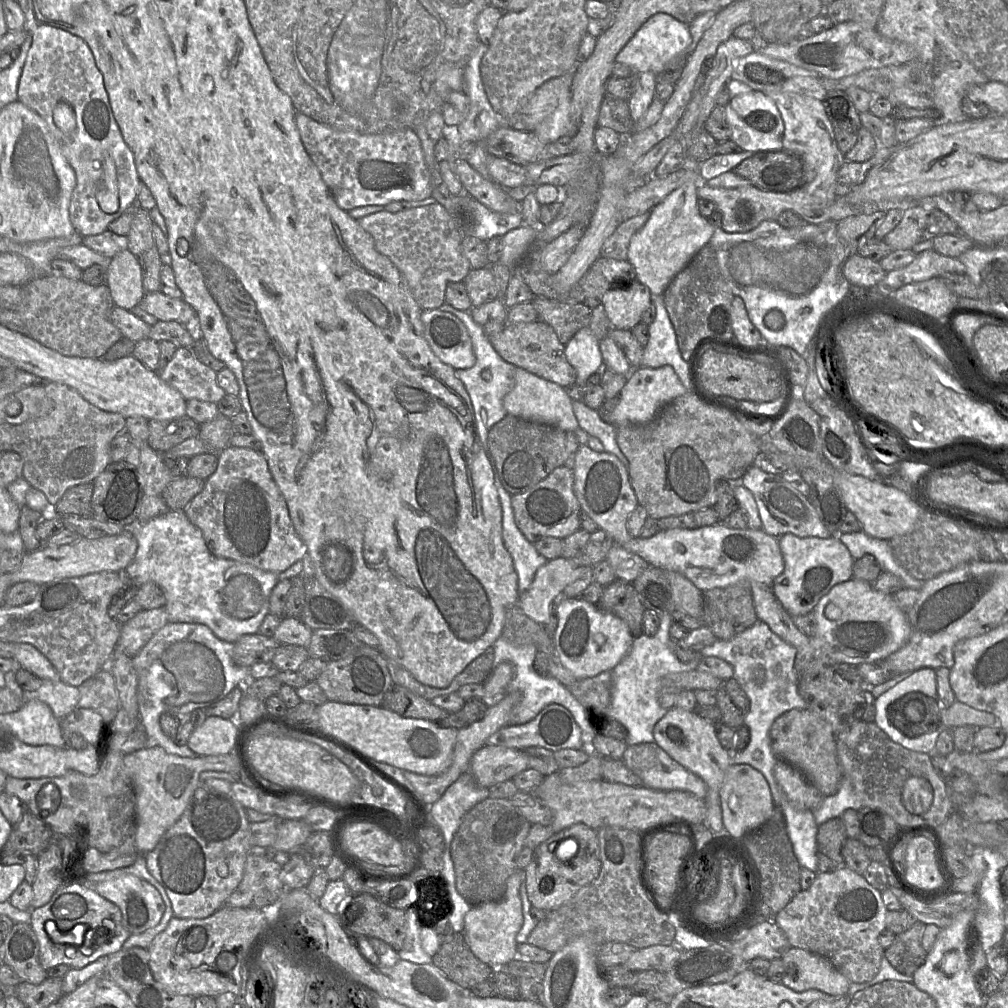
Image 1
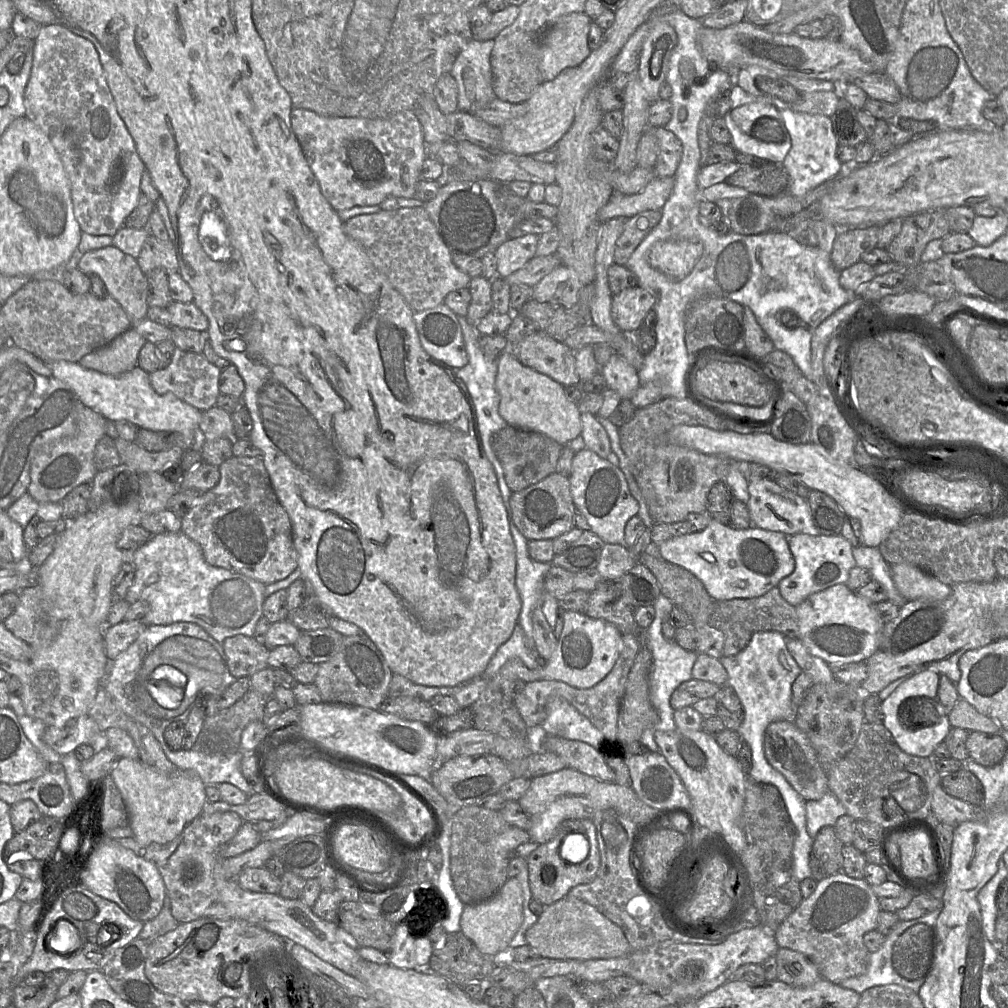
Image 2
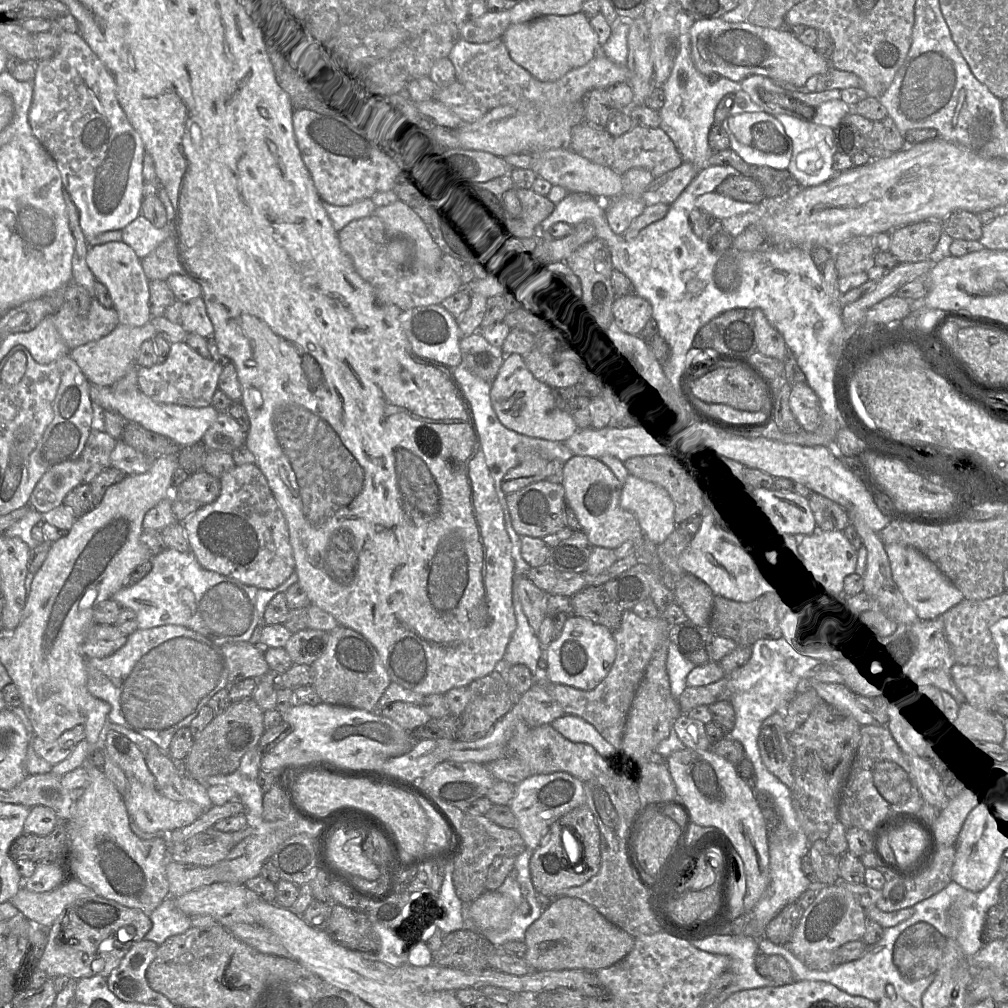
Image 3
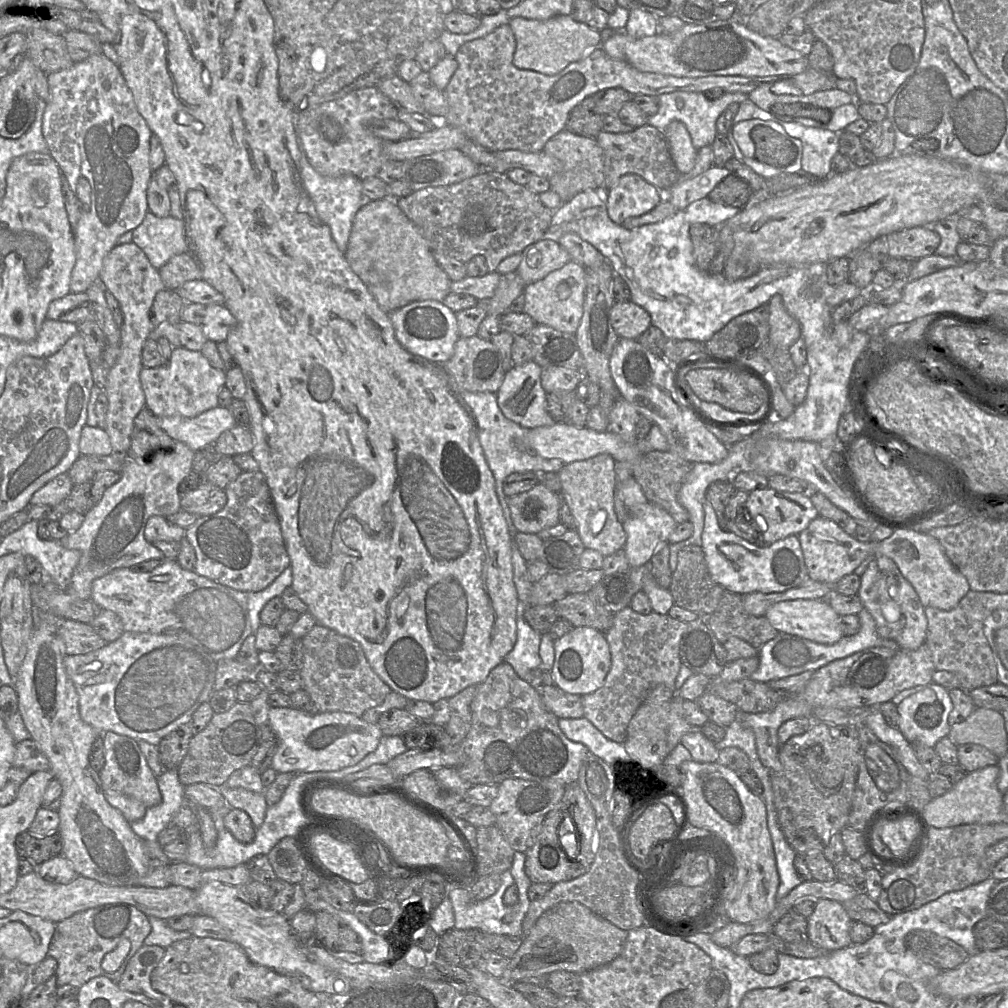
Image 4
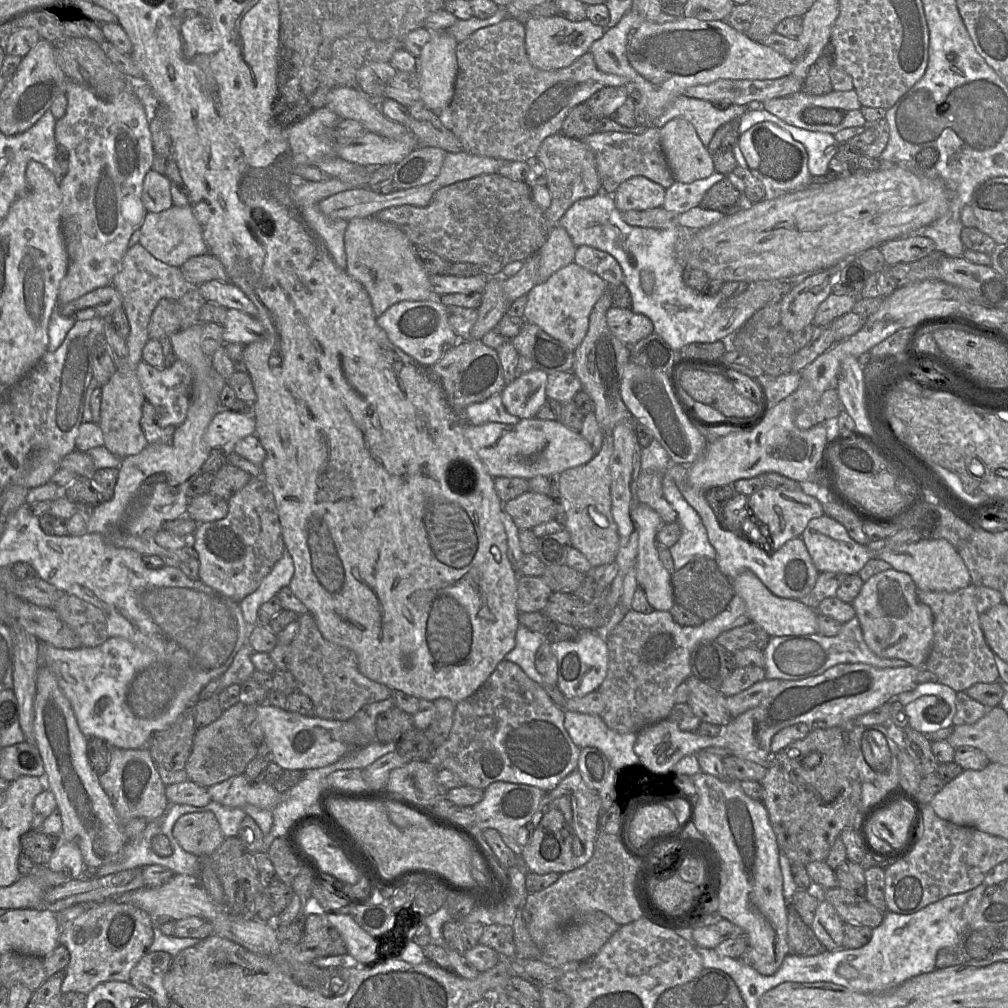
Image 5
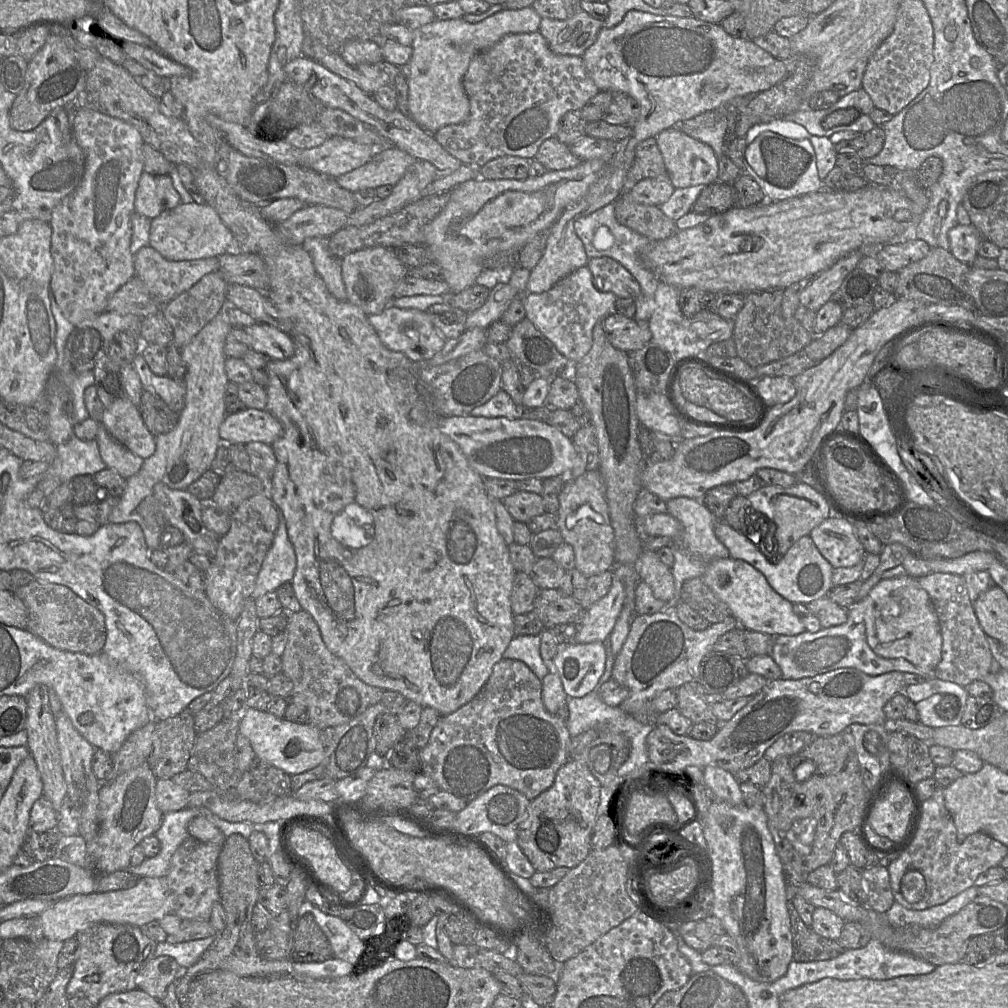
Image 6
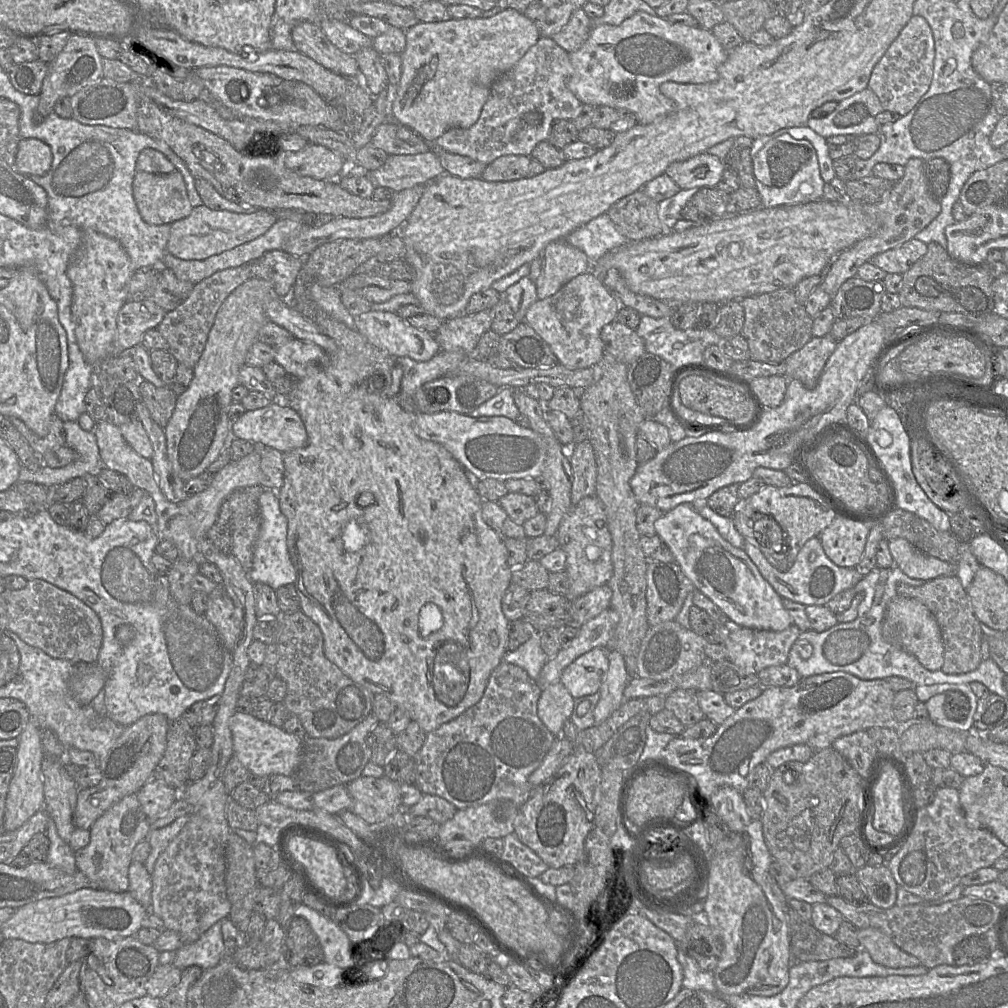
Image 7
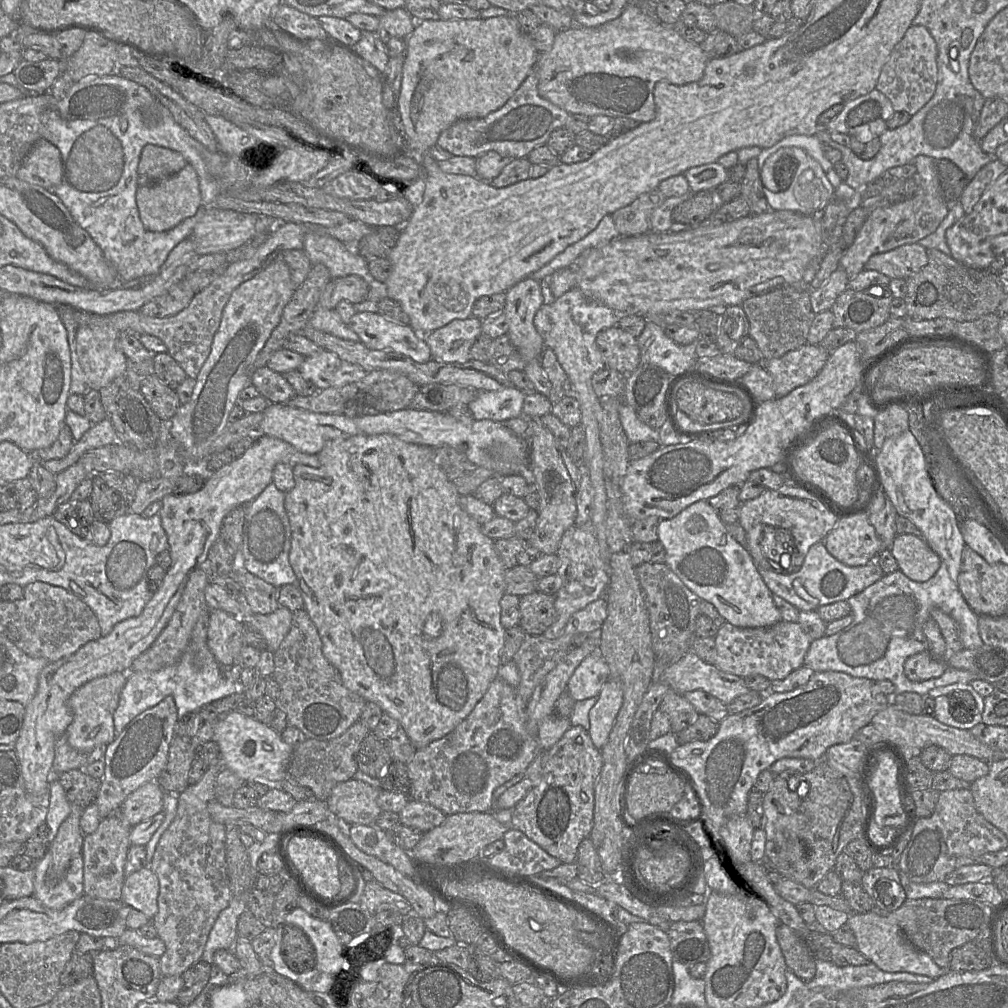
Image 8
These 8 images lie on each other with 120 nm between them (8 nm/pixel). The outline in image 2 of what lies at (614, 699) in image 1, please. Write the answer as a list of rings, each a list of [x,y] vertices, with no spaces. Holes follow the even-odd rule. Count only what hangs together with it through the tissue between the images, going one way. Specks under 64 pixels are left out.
[[[660,595],[654,604],[655,619],[652,624],[643,632],[643,644],[649,648],[652,655],[652,665],[649,672],[649,697],[652,706],[658,713],[658,722],[653,728],[646,729],[639,742],[652,752],[659,752],[655,740],[655,731],[674,731],[677,729],[674,719],[675,710],[670,704],[670,698],[677,687],[692,679],[692,669],[697,660],[698,652],[683,649],[677,642],[669,642],[664,638],[662,624],[669,619],[674,604],[664,595]]]

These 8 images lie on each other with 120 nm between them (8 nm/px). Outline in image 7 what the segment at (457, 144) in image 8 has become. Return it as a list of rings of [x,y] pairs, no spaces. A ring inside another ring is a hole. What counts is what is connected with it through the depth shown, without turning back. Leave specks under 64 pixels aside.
[[[541,36],[508,72],[491,86],[478,121],[469,128],[451,128],[434,142],[440,150],[466,156],[486,165],[505,155],[530,156],[536,145],[549,140],[553,123],[573,120],[583,103],[569,90],[570,55],[551,37]]]

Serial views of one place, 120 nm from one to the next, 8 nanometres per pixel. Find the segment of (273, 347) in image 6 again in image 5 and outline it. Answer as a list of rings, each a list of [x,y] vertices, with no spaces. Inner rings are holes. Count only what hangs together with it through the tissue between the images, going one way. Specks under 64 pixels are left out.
[[[228,309],[222,325],[225,344],[232,342],[247,345],[259,341],[265,333],[264,327],[256,317],[236,309]]]

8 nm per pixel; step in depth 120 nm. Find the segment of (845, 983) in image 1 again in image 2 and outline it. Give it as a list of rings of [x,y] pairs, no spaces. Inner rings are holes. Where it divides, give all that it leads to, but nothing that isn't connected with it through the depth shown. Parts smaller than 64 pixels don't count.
[[[779,948],[775,958],[777,980],[792,987],[808,987],[822,978],[817,967],[800,952]]]

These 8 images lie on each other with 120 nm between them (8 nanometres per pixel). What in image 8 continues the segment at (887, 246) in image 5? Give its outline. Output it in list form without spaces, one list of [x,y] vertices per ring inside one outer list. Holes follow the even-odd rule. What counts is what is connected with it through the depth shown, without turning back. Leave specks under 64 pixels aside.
[[[913,243],[873,255],[864,269],[880,272],[890,279],[906,279],[920,271],[927,263],[927,249],[920,243]]]

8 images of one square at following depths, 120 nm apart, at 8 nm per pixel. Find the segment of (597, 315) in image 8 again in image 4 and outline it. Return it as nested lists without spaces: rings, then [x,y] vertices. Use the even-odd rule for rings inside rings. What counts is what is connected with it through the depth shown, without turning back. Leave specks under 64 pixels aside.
[[[570,261],[545,278],[526,285],[523,312],[539,325],[547,325],[565,333],[575,334],[583,314],[586,290],[586,269],[581,264]]]

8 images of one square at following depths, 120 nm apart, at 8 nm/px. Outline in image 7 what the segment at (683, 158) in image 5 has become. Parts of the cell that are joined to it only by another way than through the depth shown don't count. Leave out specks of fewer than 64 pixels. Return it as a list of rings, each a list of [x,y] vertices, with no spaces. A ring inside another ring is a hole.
[[[706,151],[689,159],[671,163],[665,173],[681,189],[691,189],[694,187],[715,187],[724,170],[723,162]]]

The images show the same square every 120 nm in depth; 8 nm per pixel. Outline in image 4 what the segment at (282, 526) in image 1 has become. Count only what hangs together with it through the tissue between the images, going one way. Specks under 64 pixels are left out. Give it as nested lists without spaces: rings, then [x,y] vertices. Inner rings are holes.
[[[242,471],[224,491],[227,502],[219,512],[198,517],[185,529],[196,554],[195,572],[235,590],[261,591],[290,565],[268,484],[261,471]]]

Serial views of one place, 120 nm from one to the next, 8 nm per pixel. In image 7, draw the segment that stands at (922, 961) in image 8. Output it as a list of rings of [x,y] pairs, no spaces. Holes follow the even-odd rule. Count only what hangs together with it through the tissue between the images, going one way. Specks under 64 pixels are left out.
[[[876,928],[858,930],[860,947],[866,950],[872,960],[889,968],[904,968],[920,965],[920,961],[901,950],[885,933]]]

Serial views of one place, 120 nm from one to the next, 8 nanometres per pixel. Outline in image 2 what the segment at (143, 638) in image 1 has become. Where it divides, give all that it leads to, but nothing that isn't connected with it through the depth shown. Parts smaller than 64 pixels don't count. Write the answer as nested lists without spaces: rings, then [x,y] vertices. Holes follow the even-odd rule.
[[[122,621],[113,626],[108,626],[104,638],[104,650],[108,659],[116,659],[125,651],[146,629],[143,621]]]

